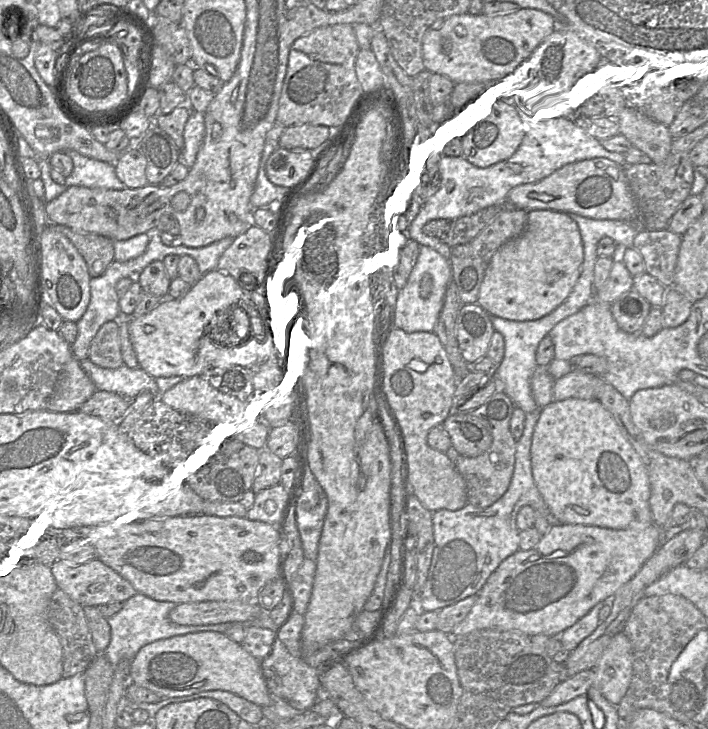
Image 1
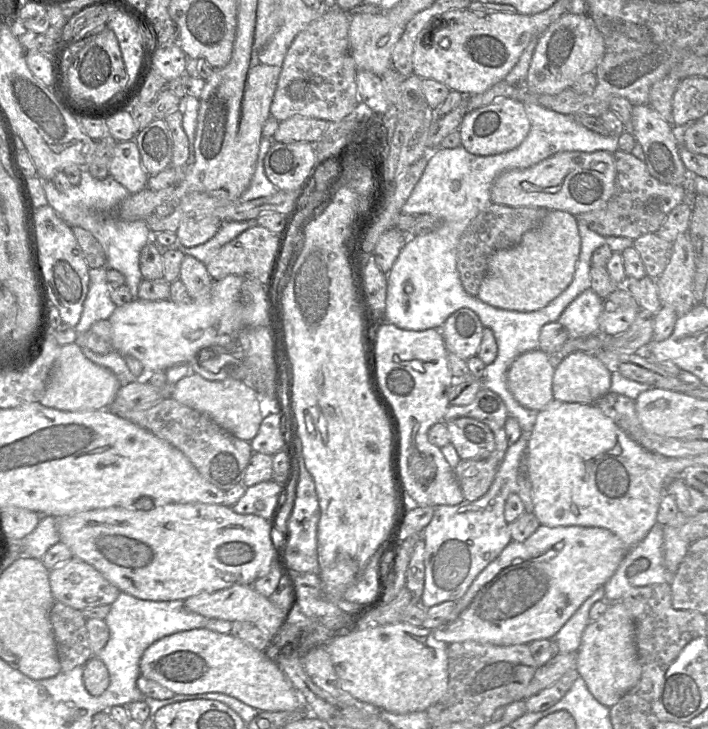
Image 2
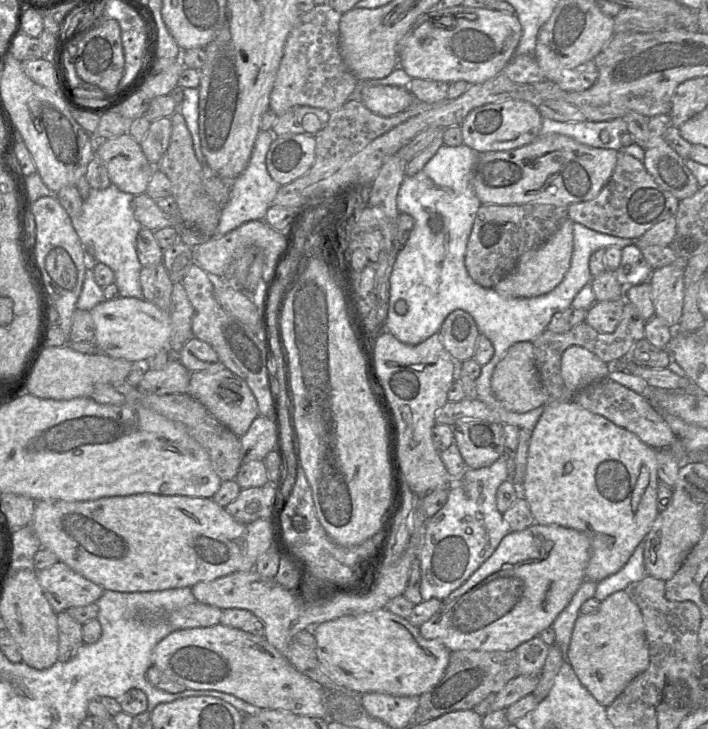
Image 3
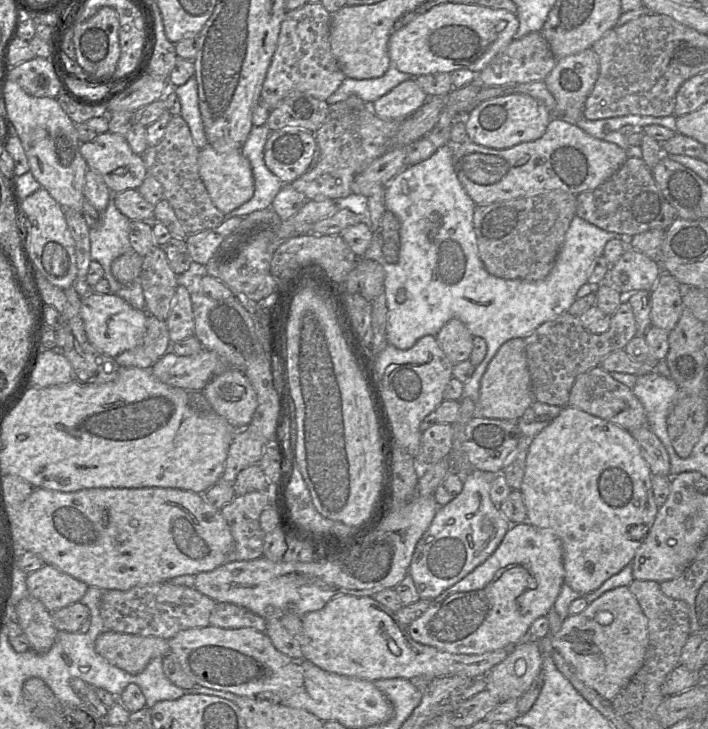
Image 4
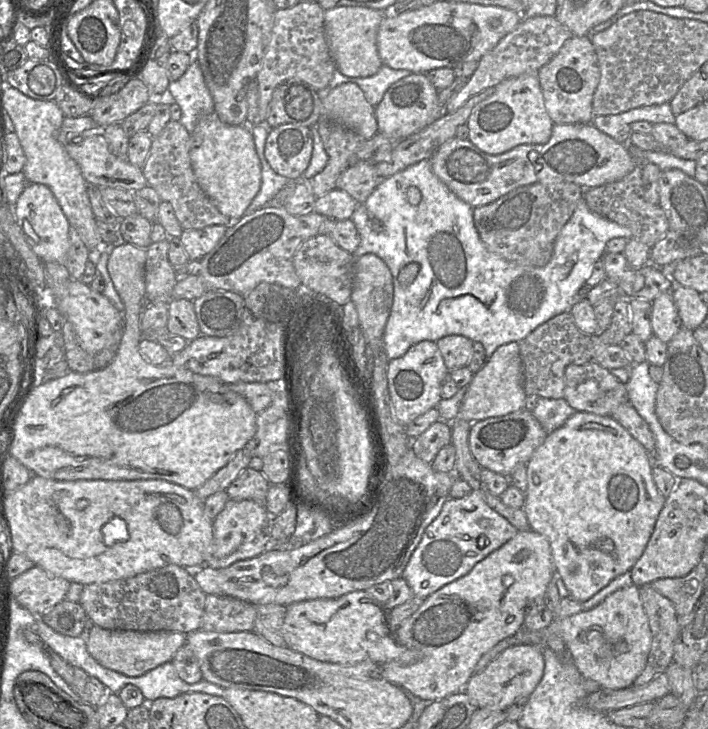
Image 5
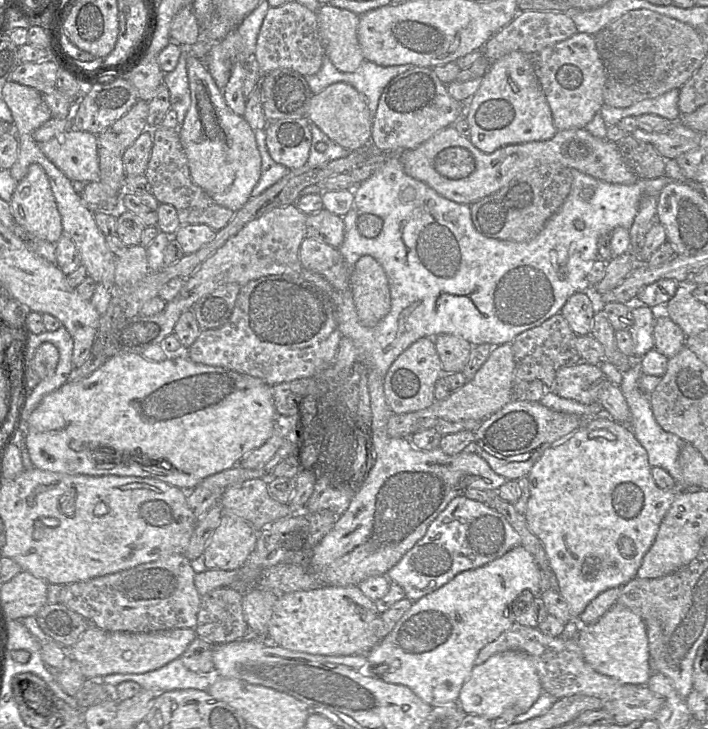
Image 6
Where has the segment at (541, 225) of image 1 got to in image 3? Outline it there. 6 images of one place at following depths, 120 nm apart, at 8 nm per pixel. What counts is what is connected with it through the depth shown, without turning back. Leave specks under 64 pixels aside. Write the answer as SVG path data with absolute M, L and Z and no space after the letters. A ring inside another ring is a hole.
M568 218L547 242L524 253L514 270L493 289L499 295L508 298L531 298L551 292L560 284L570 267L573 252L573 223Z

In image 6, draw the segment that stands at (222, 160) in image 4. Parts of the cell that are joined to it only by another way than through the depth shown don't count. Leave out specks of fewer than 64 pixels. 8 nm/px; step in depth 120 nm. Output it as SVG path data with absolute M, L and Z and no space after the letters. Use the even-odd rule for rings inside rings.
M189 56L186 66L191 105L180 127L179 137L188 160L191 178L215 203L236 212L249 200L261 176L261 156L254 130L243 116L235 114L227 106L222 91L216 85L206 66L196 56Z

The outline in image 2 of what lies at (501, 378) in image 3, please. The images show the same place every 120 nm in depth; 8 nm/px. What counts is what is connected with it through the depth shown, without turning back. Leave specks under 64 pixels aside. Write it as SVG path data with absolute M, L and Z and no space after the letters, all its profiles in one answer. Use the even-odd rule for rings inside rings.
M537 348L514 360L507 373L507 386L521 406L540 411L554 399L554 372L549 355Z

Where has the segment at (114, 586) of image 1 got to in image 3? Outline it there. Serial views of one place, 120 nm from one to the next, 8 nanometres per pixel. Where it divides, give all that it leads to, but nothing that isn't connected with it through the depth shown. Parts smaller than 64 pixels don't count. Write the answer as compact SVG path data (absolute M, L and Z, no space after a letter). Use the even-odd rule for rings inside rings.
M60 561L37 571L37 580L57 614L72 607L96 603L105 591Z

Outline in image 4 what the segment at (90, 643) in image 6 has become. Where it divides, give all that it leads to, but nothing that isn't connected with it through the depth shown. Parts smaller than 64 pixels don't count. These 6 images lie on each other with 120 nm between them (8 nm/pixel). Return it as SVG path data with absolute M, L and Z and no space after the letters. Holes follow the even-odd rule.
M106 630L95 641L95 651L129 674L141 673L156 657L169 653L169 640Z

